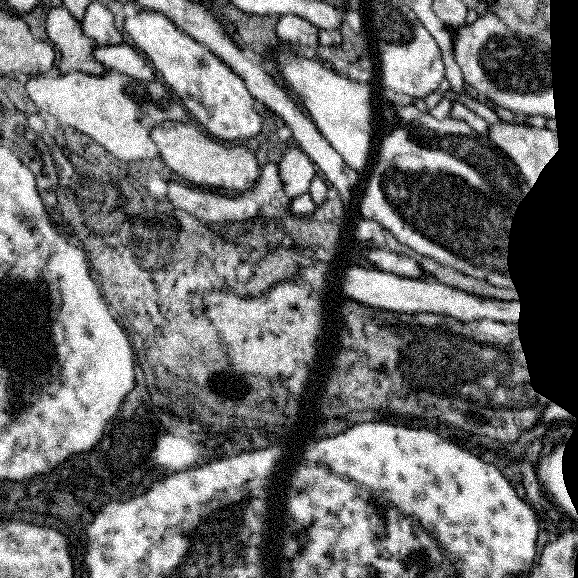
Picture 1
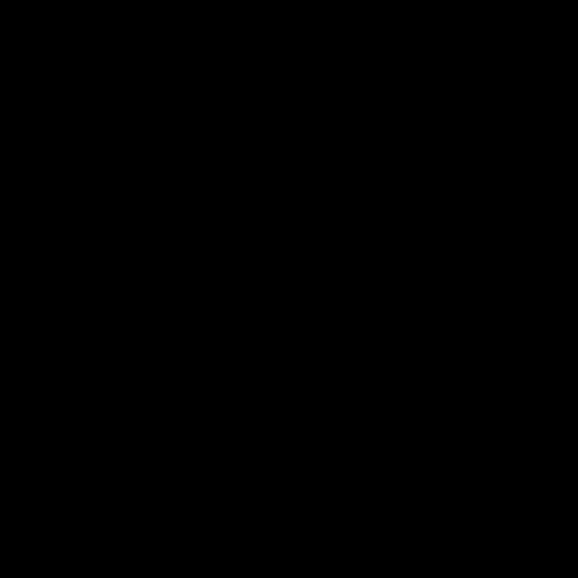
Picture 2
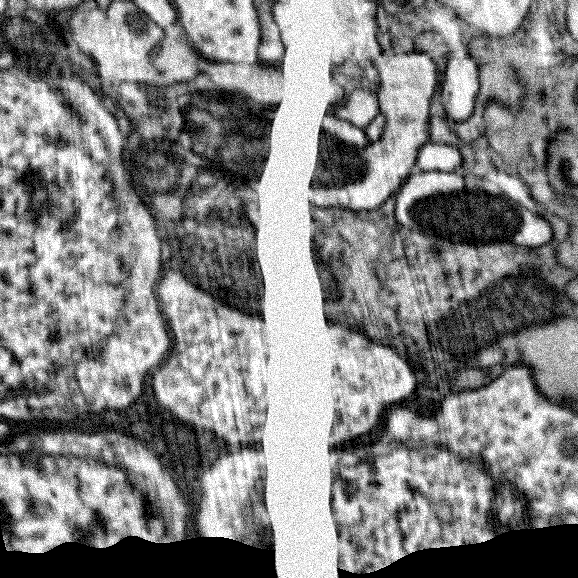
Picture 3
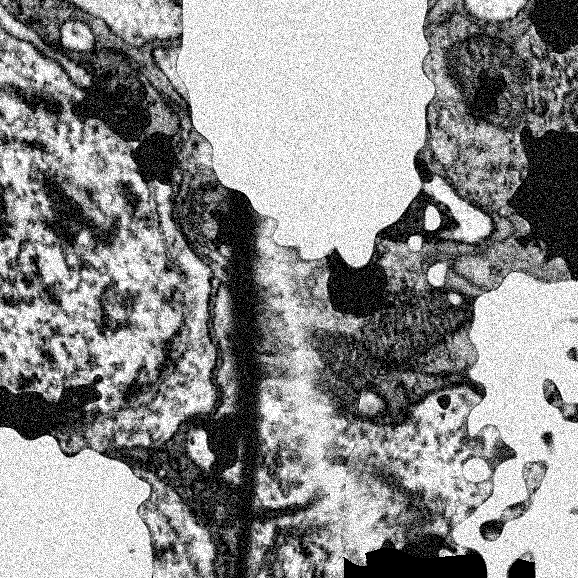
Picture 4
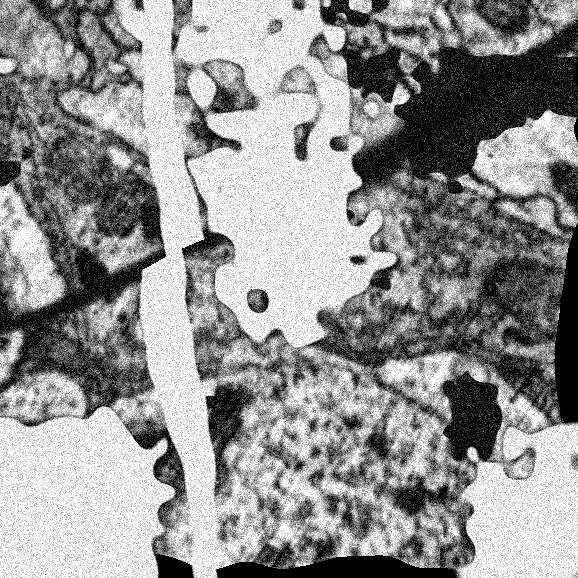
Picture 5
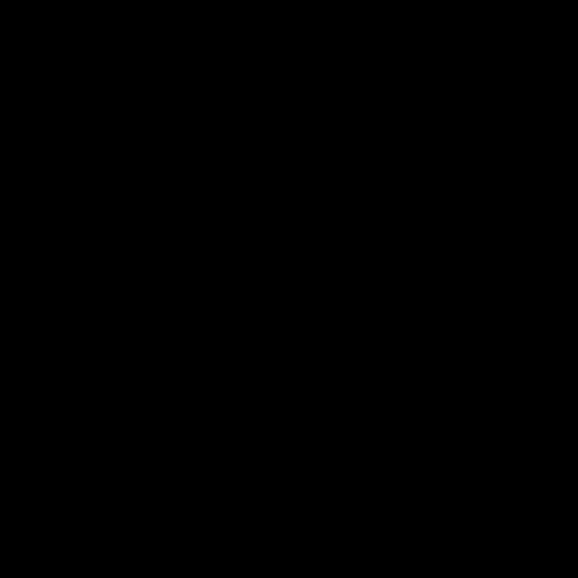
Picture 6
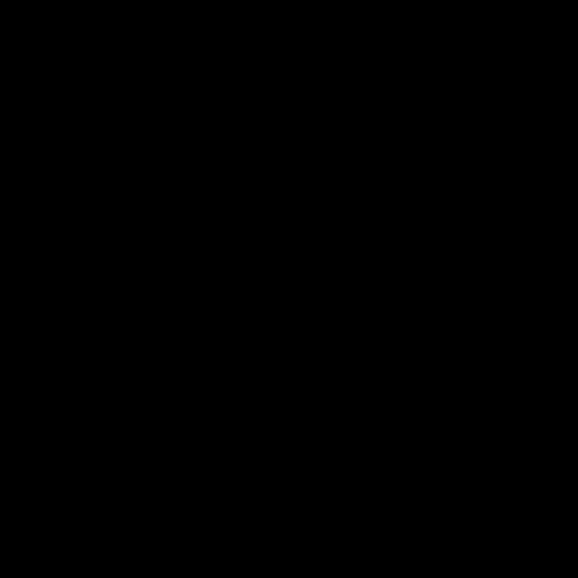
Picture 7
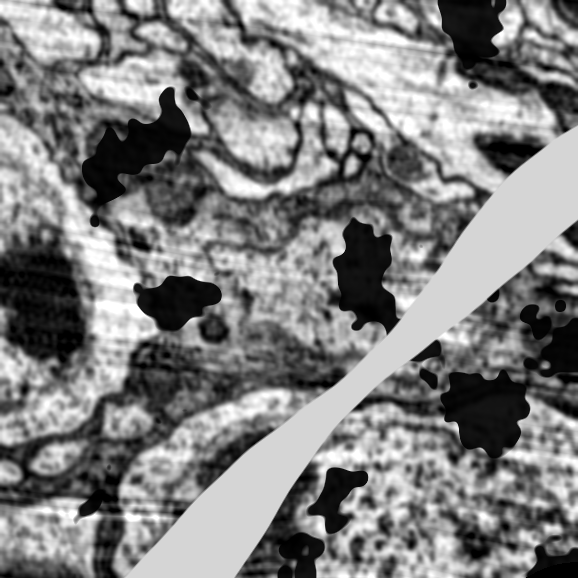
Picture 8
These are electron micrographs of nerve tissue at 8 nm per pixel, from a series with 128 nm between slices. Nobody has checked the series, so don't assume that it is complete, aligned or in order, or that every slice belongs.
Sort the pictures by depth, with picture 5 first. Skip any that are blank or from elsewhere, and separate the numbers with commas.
5, 8, 1, 3, 4

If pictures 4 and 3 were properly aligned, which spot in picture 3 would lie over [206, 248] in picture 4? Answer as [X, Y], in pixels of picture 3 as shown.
[153, 205]

